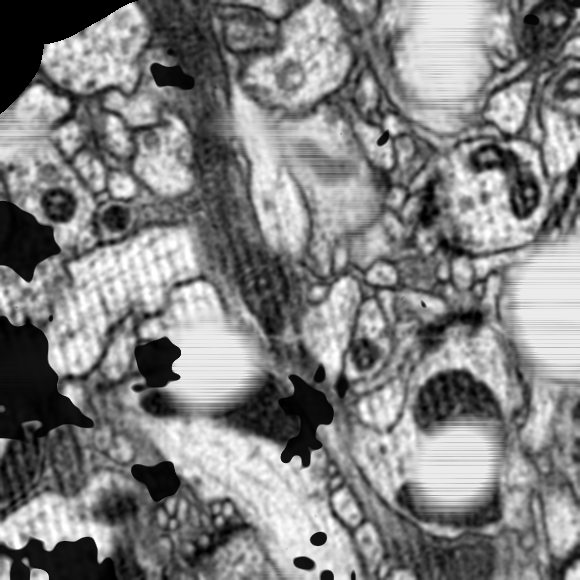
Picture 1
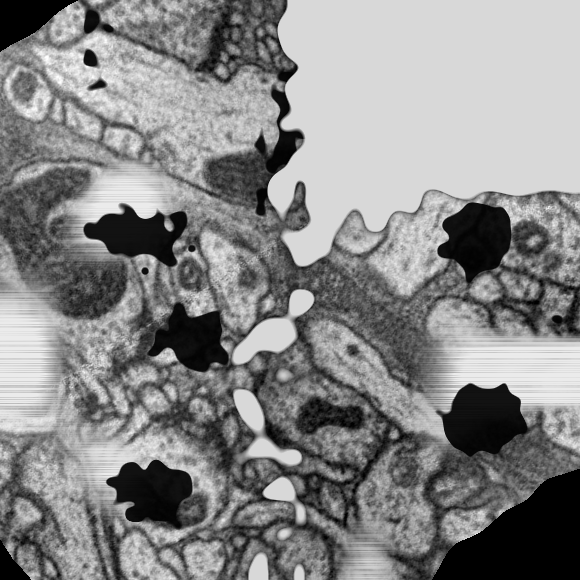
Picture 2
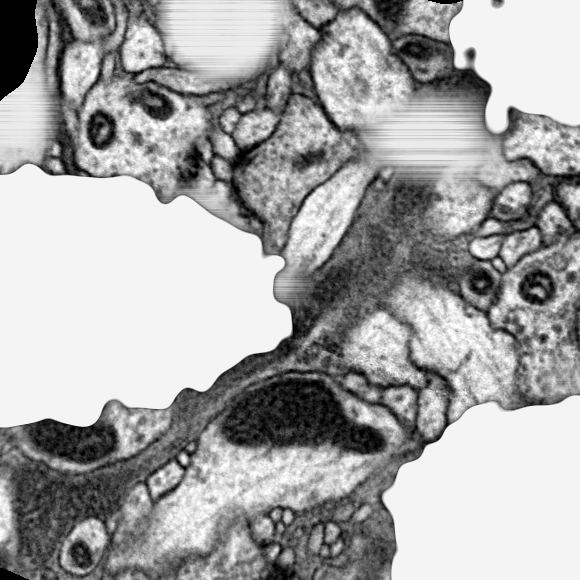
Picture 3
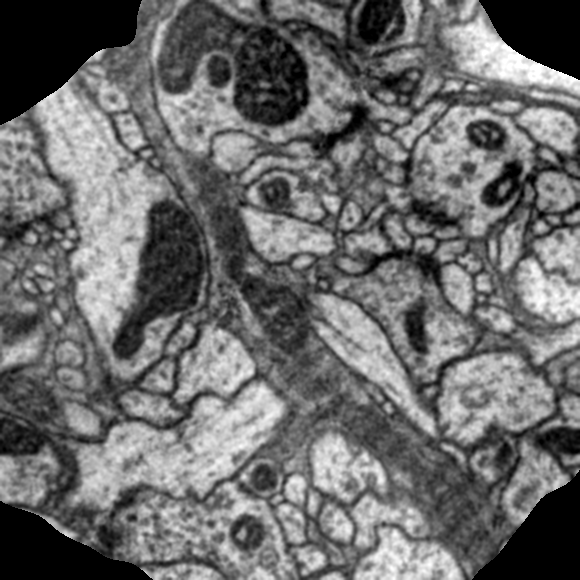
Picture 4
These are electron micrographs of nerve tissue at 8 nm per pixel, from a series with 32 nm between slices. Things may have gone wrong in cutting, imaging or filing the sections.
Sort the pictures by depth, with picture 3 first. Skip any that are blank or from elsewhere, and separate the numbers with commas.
3, 4, 1, 2

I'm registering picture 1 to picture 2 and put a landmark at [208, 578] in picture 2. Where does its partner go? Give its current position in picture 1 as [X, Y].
[513, 91]

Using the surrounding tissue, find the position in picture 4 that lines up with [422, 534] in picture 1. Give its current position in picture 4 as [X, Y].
[146, 52]

